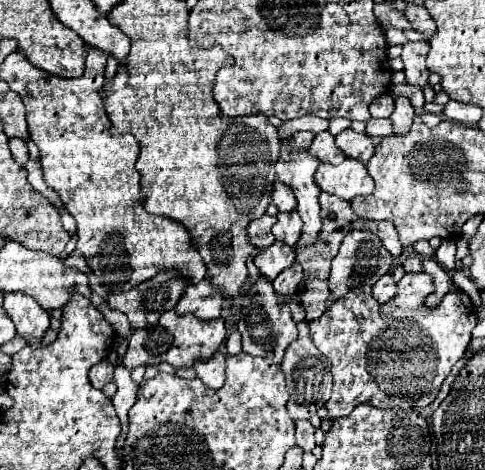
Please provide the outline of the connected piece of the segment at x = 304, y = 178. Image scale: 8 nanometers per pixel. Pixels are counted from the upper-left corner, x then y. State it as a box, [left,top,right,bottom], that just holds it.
[276,140,322,248]

